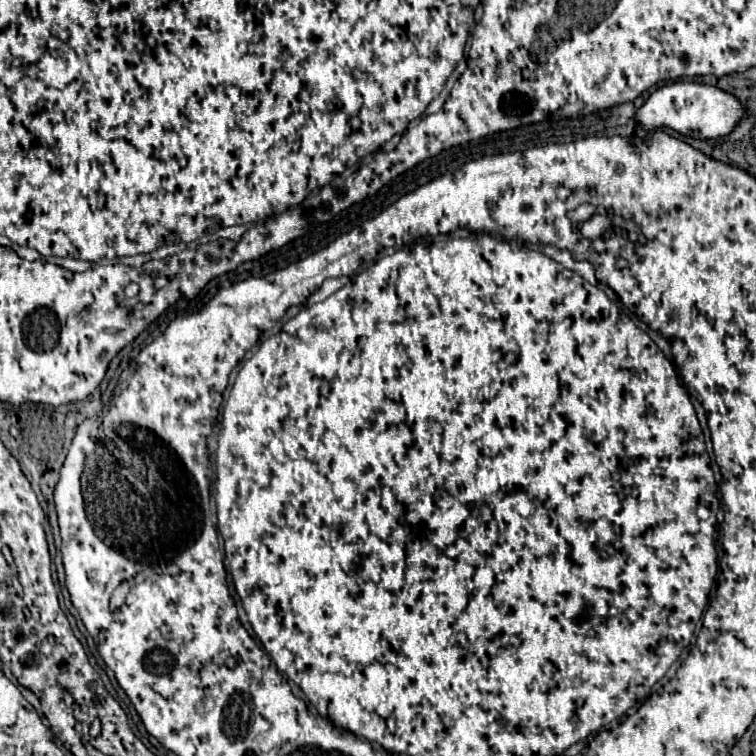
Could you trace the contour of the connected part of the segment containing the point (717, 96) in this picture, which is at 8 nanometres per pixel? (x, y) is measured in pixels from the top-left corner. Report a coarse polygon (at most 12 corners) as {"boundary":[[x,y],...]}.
{"boundary":[[674,82],[638,110],[646,128],[718,138],[746,106],[716,86]]}

